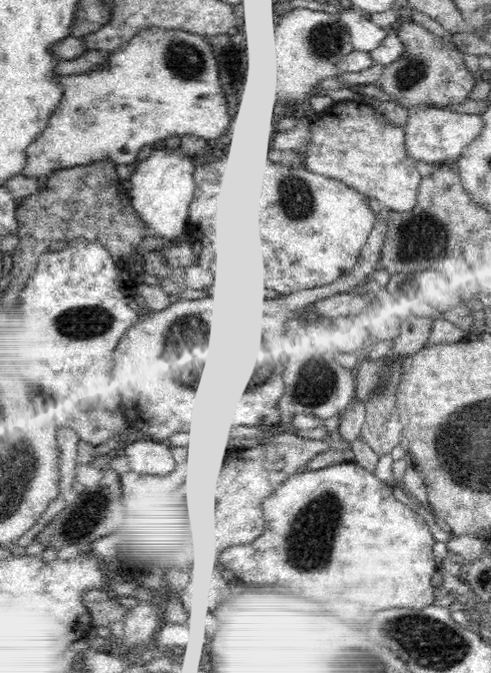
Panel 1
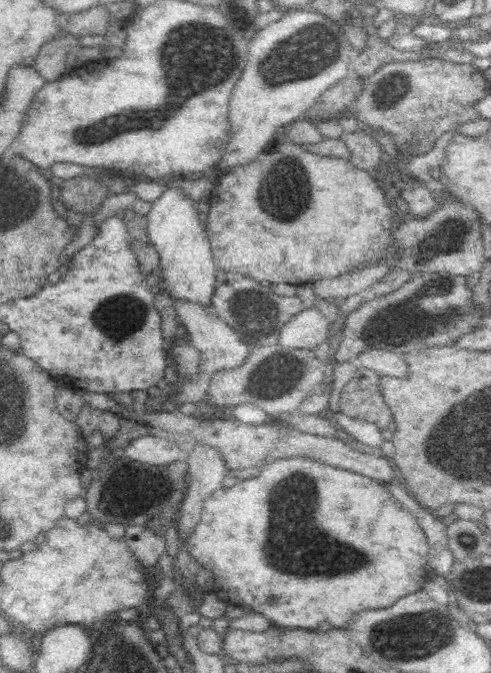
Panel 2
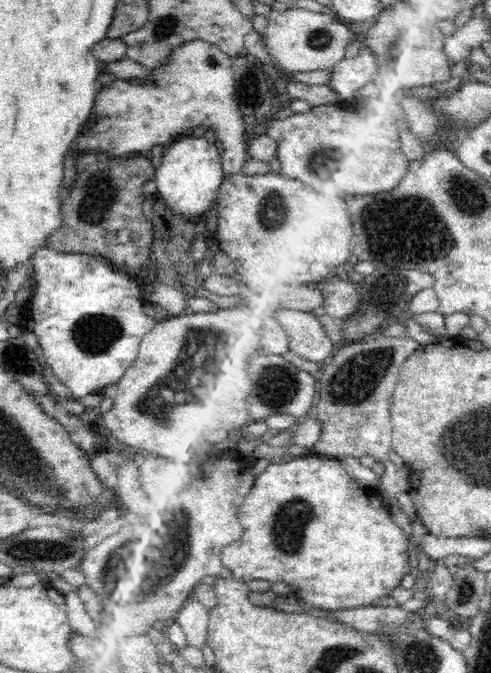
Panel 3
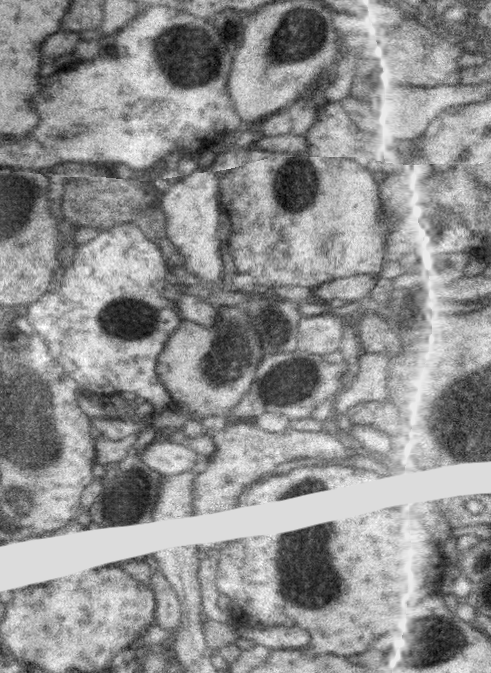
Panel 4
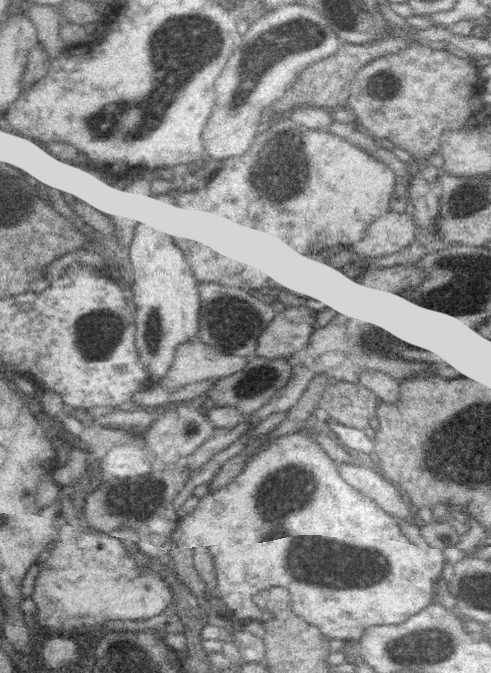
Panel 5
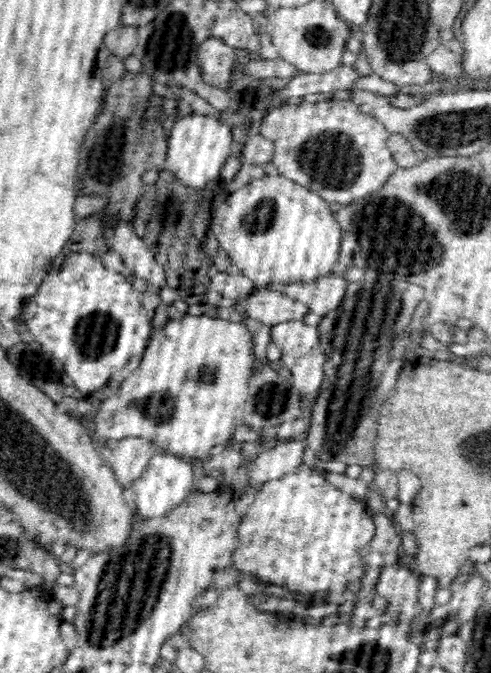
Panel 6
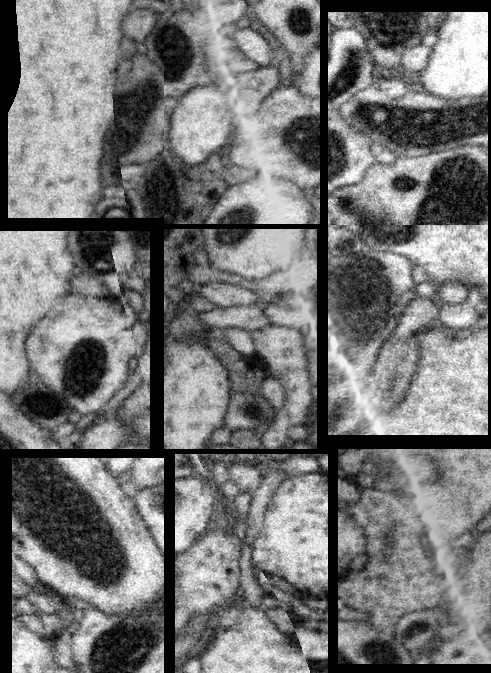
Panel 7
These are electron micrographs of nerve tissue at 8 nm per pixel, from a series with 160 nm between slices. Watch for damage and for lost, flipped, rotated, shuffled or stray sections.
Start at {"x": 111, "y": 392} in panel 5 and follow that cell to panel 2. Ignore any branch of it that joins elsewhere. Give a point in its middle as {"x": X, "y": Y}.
{"x": 97, "y": 329}

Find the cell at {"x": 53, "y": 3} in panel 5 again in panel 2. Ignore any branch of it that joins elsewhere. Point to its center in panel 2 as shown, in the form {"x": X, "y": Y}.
{"x": 70, "y": 0}

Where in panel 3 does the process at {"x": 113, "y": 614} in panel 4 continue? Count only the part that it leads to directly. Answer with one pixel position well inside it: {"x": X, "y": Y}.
{"x": 27, "y": 629}

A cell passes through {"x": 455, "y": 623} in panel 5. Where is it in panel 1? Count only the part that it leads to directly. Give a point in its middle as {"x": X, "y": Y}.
{"x": 455, "y": 666}

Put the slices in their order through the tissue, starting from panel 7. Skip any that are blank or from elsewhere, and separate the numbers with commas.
7, 6, 3, 1, 4, 2, 5

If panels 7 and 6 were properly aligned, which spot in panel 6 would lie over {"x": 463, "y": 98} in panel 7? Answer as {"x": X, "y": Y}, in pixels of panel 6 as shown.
{"x": 472, "y": 104}

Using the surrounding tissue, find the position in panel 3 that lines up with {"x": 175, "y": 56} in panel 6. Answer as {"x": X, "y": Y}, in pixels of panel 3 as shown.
{"x": 172, "y": 62}

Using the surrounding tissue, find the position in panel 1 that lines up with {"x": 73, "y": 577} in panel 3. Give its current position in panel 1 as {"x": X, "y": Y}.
{"x": 64, "y": 568}

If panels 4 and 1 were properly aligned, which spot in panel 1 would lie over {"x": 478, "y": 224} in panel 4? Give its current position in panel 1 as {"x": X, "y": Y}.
{"x": 471, "y": 257}

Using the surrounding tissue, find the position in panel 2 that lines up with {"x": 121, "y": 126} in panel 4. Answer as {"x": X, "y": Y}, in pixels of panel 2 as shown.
{"x": 137, "y": 128}

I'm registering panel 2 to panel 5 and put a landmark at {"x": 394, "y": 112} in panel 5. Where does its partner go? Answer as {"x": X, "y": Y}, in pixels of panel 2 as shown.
{"x": 403, "y": 124}

